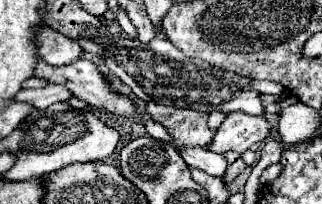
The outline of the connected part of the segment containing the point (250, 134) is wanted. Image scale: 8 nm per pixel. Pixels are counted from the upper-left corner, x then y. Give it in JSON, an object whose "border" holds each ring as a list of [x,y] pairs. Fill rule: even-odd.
{"border":[[[230,113],[220,129],[214,133],[210,143],[210,150],[218,154],[236,151],[243,154],[252,147],[252,143],[260,143],[268,137],[270,125],[266,123],[264,115],[252,117],[246,113]]]}

